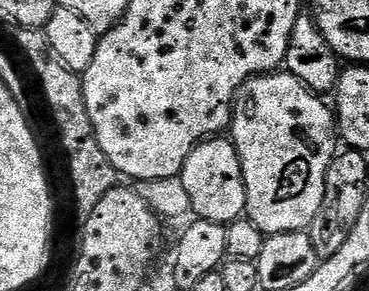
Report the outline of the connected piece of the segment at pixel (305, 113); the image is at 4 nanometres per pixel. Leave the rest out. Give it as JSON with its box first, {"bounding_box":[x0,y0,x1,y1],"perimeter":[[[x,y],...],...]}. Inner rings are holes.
{"bounding_box":[229,72,340,234],"perimeter":[[[285,72],[273,74],[261,74],[259,78],[250,78],[240,89],[234,100],[234,116],[230,120],[229,137],[232,139],[236,152],[240,156],[240,164],[244,172],[244,184],[246,185],[246,212],[245,217],[250,219],[256,228],[260,228],[263,234],[279,234],[280,232],[296,232],[297,230],[309,231],[312,220],[316,220],[316,212],[320,212],[320,204],[324,204],[324,180],[330,167],[330,162],[339,153],[340,142],[338,139],[338,127],[336,125],[336,114],[329,105],[326,106],[319,95],[307,88],[296,76]]]}

